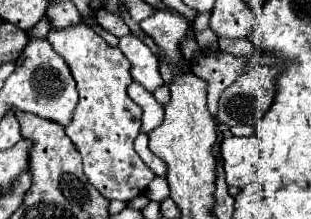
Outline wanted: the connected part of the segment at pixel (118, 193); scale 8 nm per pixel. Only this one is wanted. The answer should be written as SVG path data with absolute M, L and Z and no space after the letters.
M87 24L67 28L65 32L49 32L47 40L55 52L67 60L77 82L79 104L75 108L73 124L69 124L65 132L83 158L87 180L107 200L129 202L131 198L143 194L149 182L155 178L151 168L145 166L145 162L133 150L143 110L127 96L127 86L133 82L129 60L119 48L109 46Z

